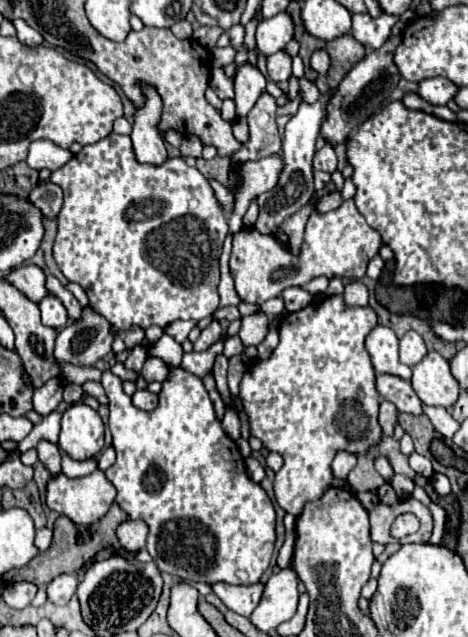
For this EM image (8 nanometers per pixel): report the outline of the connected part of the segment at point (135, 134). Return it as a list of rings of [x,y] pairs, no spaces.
[[[140,83],[138,87],[144,89],[144,105],[136,107],[134,113],[134,125],[130,135],[134,143],[134,153],[142,163],[160,165],[168,157],[162,131],[158,129],[158,121],[162,115],[162,99],[154,87],[146,83]]]

